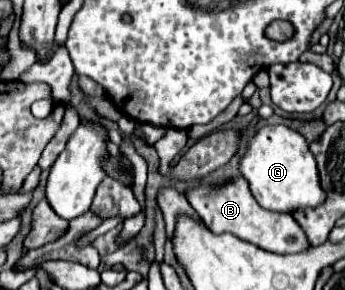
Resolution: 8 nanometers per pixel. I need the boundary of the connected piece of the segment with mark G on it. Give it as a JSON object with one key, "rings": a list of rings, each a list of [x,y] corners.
{"rings":[[[268,124],[258,128],[240,158],[240,174],[248,180],[256,202],[266,210],[294,212],[300,208],[314,208],[326,200],[326,194],[318,182],[316,160],[306,138],[284,124]]]}

